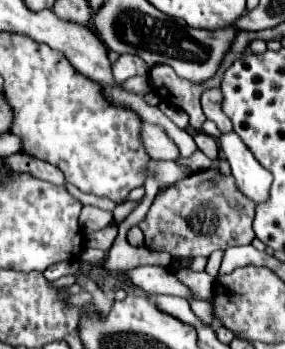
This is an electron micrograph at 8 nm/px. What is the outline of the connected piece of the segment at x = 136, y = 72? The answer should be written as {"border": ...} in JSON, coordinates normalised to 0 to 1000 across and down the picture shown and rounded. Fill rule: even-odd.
{"border":[[[418,160],[418,172],[389,189],[396,201],[396,223],[411,241],[432,241],[439,229],[467,223],[467,218],[495,218],[495,212],[516,212],[523,206],[523,189],[495,172],[495,166],[474,166],[474,160]]]}

